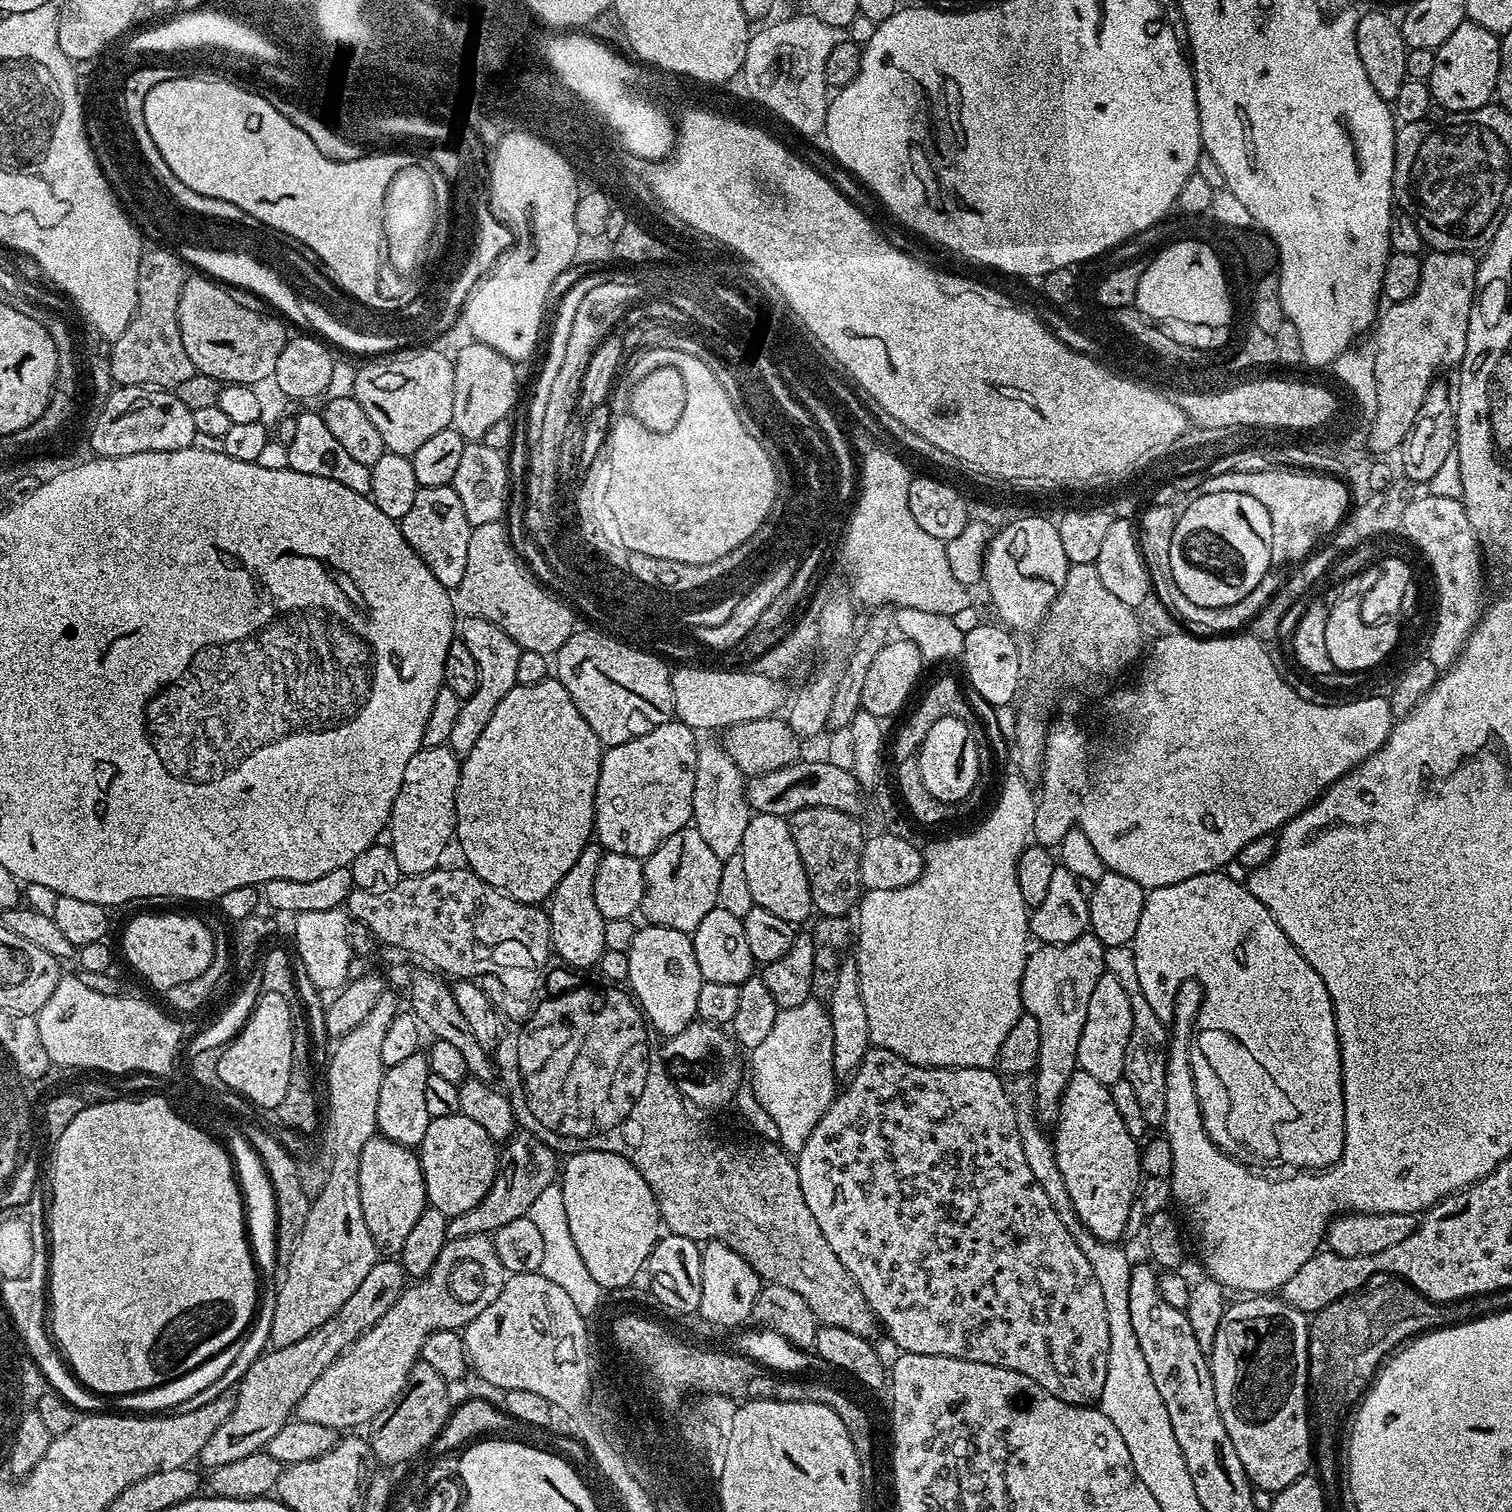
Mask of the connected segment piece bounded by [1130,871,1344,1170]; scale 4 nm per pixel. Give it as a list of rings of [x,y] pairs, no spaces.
[[[1221,871],[1207,872],[1206,874],[1198,874],[1194,878],[1186,878],[1186,882],[1174,882],[1174,886],[1162,886],[1161,888],[1151,889],[1145,895],[1144,905],[1142,906],[1142,918],[1138,918],[1138,930],[1134,934],[1134,938],[1131,942],[1131,950],[1134,954],[1134,967],[1138,969],[1138,983],[1142,986],[1142,994],[1146,994],[1146,1002],[1155,1004],[1157,1006],[1163,1006],[1163,1004],[1172,1004],[1176,1000],[1176,991],[1183,986],[1184,980],[1197,980],[1198,983],[1204,987],[1204,1001],[1199,1005],[1199,1012],[1240,1012],[1240,1014],[1256,1014],[1256,1026],[1262,1030],[1262,1034],[1258,1034],[1252,1042],[1252,1048],[1256,1048],[1256,1056],[1234,1056],[1234,1058],[1240,1058],[1240,1064],[1254,1064],[1254,1088],[1256,1088],[1256,1098],[1238,1098],[1238,1104],[1236,1102],[1230,1102],[1230,1098],[1226,1098],[1226,1118],[1218,1118],[1220,1114],[1216,1114],[1216,1118],[1212,1118],[1214,1114],[1208,1114],[1210,1118],[1206,1122],[1206,1114],[1202,1114],[1202,1122],[1206,1126],[1206,1134],[1210,1139],[1222,1138],[1224,1142],[1223,1146],[1226,1146],[1226,1152],[1229,1156],[1239,1157],[1240,1152],[1245,1152],[1248,1156],[1253,1156],[1256,1160],[1277,1160],[1280,1164],[1289,1164],[1292,1170],[1323,1170],[1330,1168],[1332,1165],[1338,1163],[1342,1157],[1344,1157],[1344,1079],[1342,1078],[1342,1062],[1340,1061],[1340,1043],[1338,1042],[1338,1034],[1336,1033],[1336,1019],[1334,1018],[1334,1010],[1332,1009],[1332,999],[1330,994],[1326,990],[1326,986],[1322,982],[1322,978],[1318,978],[1318,974],[1310,966],[1310,962],[1306,962],[1306,958],[1302,958],[1302,954],[1298,954],[1296,947],[1290,942],[1290,938],[1286,938],[1286,934],[1282,934],[1282,926],[1278,926],[1278,922],[1274,922],[1274,918],[1270,914],[1270,910],[1262,902],[1258,902],[1258,898],[1254,898],[1254,894],[1250,894],[1250,890],[1244,885],[1238,882],[1232,882],[1230,878],[1223,875]]]

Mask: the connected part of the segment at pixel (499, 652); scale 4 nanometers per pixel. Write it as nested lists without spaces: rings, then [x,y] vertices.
[[[463,617],[458,624],[458,636],[470,654],[474,654],[474,662],[478,662],[478,690],[474,690],[474,694],[461,703],[447,743],[457,758],[463,758],[470,754],[470,750],[474,750],[474,742],[482,738],[482,730],[486,730],[486,722],[490,722],[498,702],[502,702],[502,698],[506,698],[506,694],[516,687],[515,670],[518,669],[522,650],[513,642],[510,634],[494,626],[494,622],[486,622],[486,618]]]

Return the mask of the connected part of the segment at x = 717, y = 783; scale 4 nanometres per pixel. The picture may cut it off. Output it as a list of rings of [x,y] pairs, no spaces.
[[[719,743],[708,744],[696,753],[696,773],[694,774],[694,798],[692,799],[691,823],[702,834],[706,846],[718,854],[722,861],[739,853],[746,826],[754,815],[748,806],[744,793],[746,777],[738,770],[734,761],[724,753]]]

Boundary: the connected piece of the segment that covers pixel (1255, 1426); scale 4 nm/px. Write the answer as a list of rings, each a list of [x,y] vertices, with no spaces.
[[[1252,1294],[1237,1300],[1240,1300],[1237,1304],[1229,1303],[1225,1307],[1218,1334],[1210,1349],[1214,1398],[1218,1402],[1218,1414],[1222,1414],[1222,1426],[1226,1426],[1226,1434],[1230,1434],[1230,1442],[1234,1442],[1234,1450],[1238,1450],[1238,1458],[1253,1489],[1275,1494],[1293,1484],[1298,1478],[1302,1478],[1309,1471],[1314,1460],[1314,1437],[1308,1410],[1308,1325],[1310,1320],[1305,1313],[1294,1310],[1294,1306],[1290,1306],[1283,1298],[1277,1298],[1272,1294]]]

